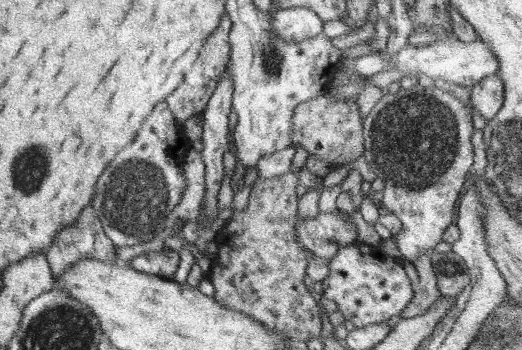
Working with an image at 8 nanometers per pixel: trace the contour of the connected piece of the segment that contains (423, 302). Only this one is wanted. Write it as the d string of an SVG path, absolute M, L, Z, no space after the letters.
M420 252L417 260L413 261L418 276L418 290L399 313L401 319L420 315L435 299L441 295L436 287L434 272L431 268L431 259L428 252Z

